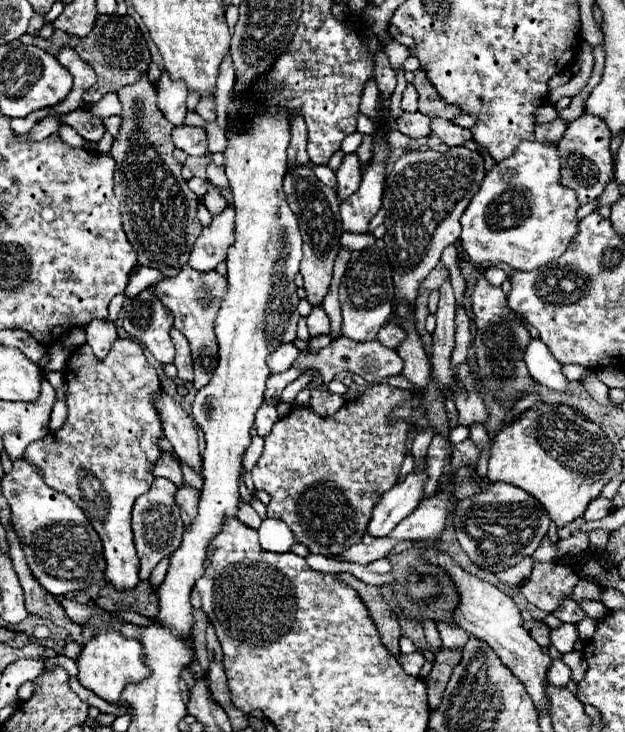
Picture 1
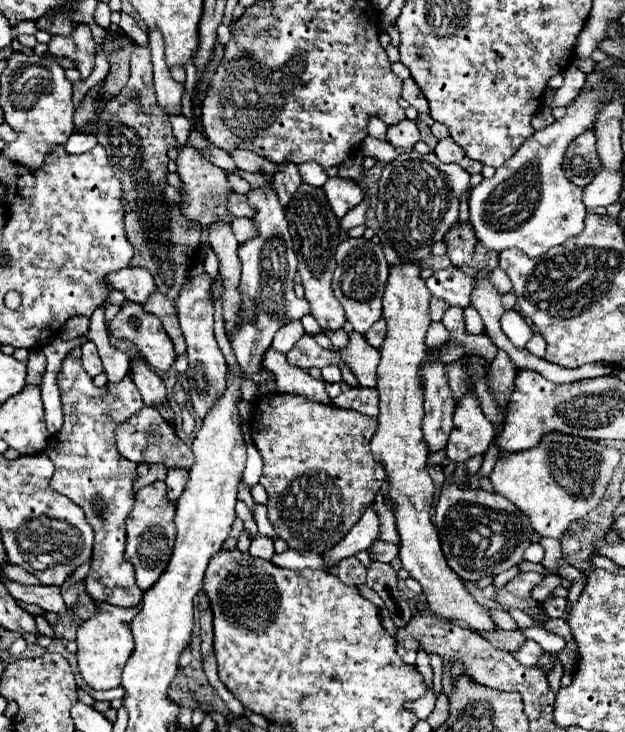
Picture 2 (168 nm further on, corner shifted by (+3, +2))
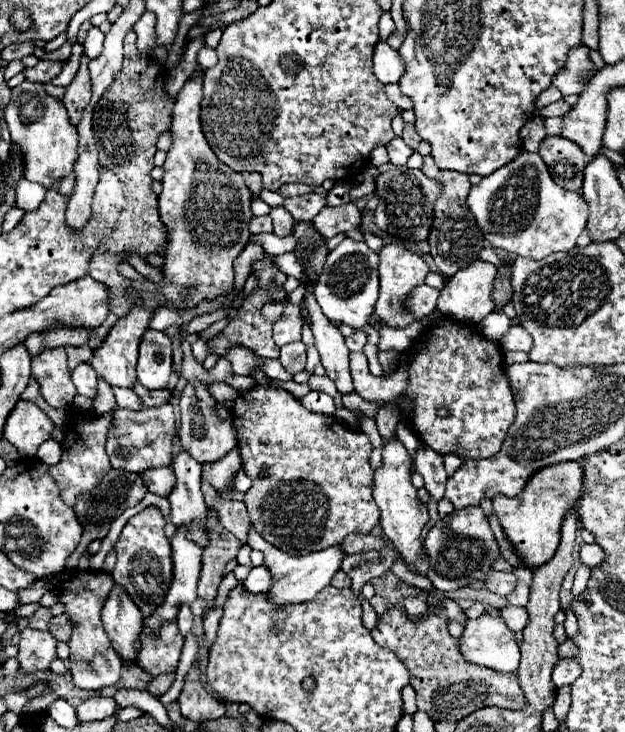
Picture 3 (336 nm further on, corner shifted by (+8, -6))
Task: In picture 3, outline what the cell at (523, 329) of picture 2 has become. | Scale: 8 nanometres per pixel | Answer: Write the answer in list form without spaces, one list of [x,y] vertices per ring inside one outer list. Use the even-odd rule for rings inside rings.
[[[492,312],[478,324],[478,330],[480,334],[484,334],[484,338],[490,338],[492,342],[500,344],[510,326],[510,318],[504,312]]]

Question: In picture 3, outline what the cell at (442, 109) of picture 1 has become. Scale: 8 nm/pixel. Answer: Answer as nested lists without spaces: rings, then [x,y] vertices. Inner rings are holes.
[[[388,84],[386,86],[386,94],[388,94],[388,98],[400,108],[400,110],[406,110],[406,108],[412,108],[412,102],[410,102],[410,98],[406,98],[402,92],[400,92],[400,88],[398,88],[398,84]]]

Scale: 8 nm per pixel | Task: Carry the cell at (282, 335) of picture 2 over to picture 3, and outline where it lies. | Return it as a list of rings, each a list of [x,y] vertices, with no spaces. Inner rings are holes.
[[[288,302],[286,306],[286,314],[282,318],[282,322],[276,322],[274,324],[274,342],[278,346],[284,346],[284,344],[290,344],[290,342],[298,342],[302,336],[300,336],[300,328],[302,328],[302,322],[300,322],[300,306]]]

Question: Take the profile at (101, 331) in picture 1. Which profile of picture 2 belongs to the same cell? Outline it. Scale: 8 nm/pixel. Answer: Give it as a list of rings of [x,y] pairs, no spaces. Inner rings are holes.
[[[85,342],[85,344],[81,346],[81,352],[83,352],[83,356],[81,356],[83,370],[85,370],[91,378],[95,378],[97,374],[101,374],[101,372],[103,372],[103,366],[101,366],[101,358],[99,358],[99,354],[97,354],[95,344],[93,344],[93,342]]]

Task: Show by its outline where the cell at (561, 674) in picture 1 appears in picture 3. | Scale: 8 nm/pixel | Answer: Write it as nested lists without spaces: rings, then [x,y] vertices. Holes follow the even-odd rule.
[[[488,614],[466,622],[460,650],[466,660],[498,672],[516,672],[520,664],[520,646],[516,638],[506,640],[504,620]]]

